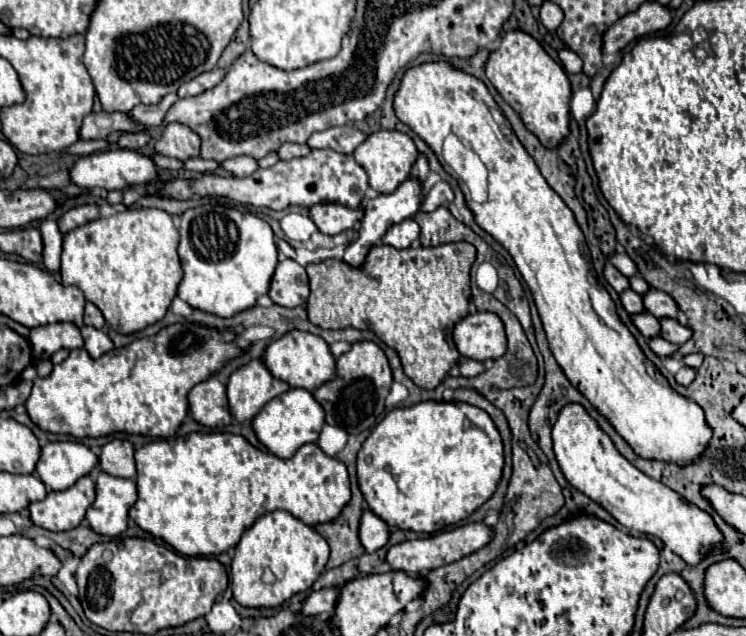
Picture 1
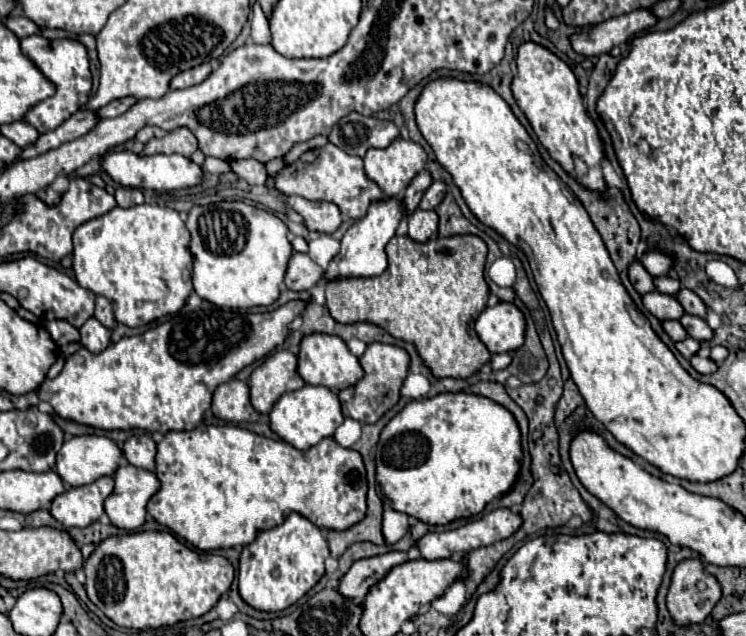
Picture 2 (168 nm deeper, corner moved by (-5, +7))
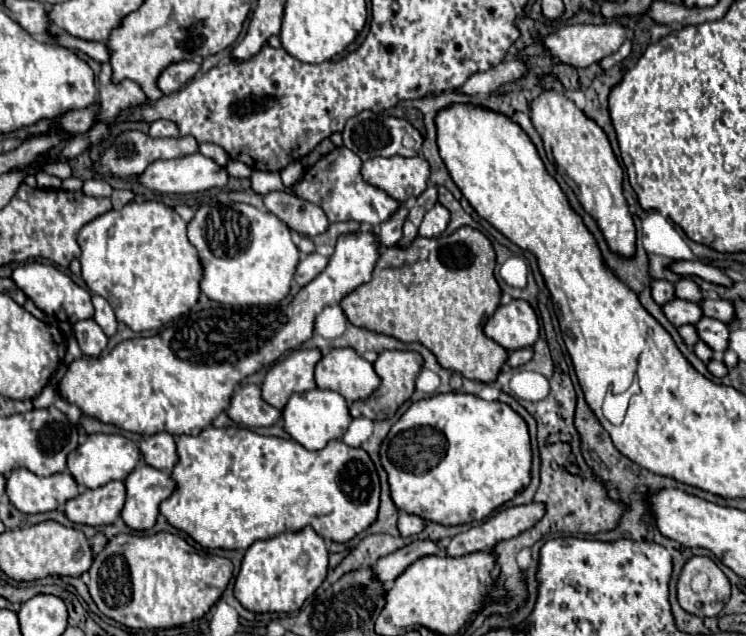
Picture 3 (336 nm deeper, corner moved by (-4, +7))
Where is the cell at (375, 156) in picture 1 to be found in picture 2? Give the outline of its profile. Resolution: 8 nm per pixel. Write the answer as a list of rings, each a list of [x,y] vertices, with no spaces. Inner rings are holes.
[[[398,138],[398,142],[382,150],[368,150],[364,156],[368,178],[372,178],[386,196],[400,196],[424,164],[424,148],[406,138]]]

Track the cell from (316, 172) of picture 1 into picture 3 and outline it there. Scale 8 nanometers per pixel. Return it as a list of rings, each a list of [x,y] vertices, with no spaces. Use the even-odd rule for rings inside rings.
[[[341,146],[323,156],[315,166],[311,166],[305,172],[303,180],[297,186],[293,186],[293,192],[303,200],[319,206],[329,222],[355,220],[359,224],[379,226],[401,208],[401,202],[391,200],[383,190],[377,190],[367,182],[363,182],[359,170],[361,170],[361,158],[357,158],[357,154],[353,154],[349,148]]]

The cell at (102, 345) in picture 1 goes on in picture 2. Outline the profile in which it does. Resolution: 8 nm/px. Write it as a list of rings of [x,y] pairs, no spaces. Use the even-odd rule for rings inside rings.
[[[90,318],[82,328],[80,328],[80,344],[88,348],[90,352],[102,352],[110,344],[110,330],[102,326],[96,318]]]

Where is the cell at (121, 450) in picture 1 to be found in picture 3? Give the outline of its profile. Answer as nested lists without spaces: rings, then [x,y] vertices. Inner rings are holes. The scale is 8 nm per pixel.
[[[159,432],[155,436],[147,436],[141,444],[143,462],[157,470],[173,470],[177,464],[177,444],[175,436],[169,432]]]

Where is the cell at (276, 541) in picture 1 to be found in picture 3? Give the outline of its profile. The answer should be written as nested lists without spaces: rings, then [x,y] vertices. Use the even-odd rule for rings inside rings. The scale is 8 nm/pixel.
[[[313,528],[283,532],[269,540],[255,542],[241,564],[235,580],[235,598],[251,612],[295,612],[323,584],[327,576],[329,552]]]

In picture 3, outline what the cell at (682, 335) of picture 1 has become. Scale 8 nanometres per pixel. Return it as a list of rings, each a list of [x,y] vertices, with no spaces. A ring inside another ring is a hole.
[[[701,318],[701,322],[697,324],[697,332],[699,332],[699,338],[711,346],[715,352],[725,352],[727,346],[729,346],[729,326],[721,320],[715,320],[715,318]]]

